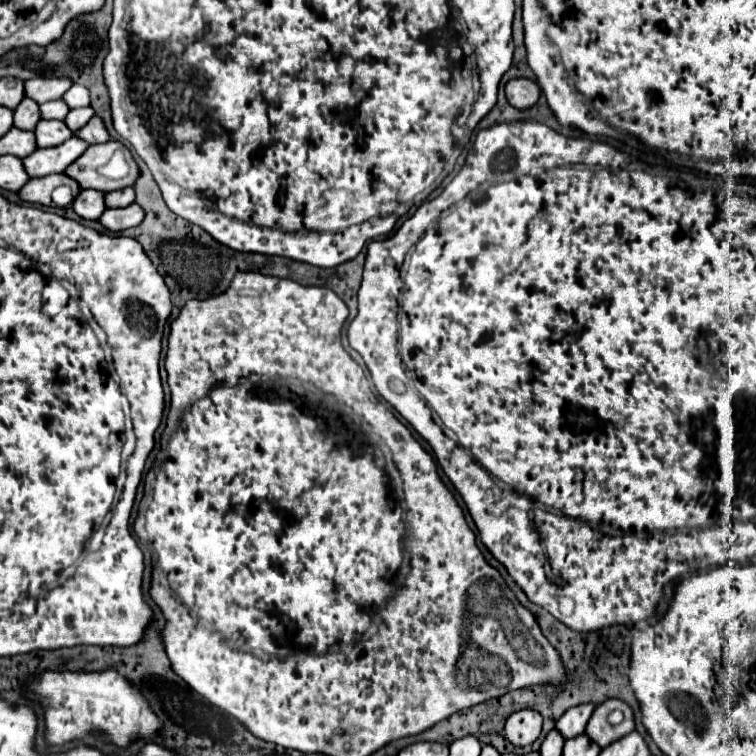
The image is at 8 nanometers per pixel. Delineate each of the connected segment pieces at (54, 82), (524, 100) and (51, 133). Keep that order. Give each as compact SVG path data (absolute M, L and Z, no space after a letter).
M33 78L25 82L25 96L33 98L37 104L49 102L49 100L59 100L65 90L71 88L71 80L67 78Z
M517 78L507 82L505 86L507 102L519 110L531 108L539 100L539 86L533 80L527 78Z
M41 120L33 132L35 132L35 140L37 140L39 148L59 146L67 138L73 136L73 132L61 120Z

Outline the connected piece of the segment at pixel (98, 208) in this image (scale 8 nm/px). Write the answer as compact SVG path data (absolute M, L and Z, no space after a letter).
M81 190L75 202L75 214L83 220L99 220L105 210L105 194L99 190Z

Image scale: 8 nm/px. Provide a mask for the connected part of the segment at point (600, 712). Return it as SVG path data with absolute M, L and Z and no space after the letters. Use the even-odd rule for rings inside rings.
M607 700L603 704L599 704L595 710L593 710L593 716L591 716L591 722L587 722L587 728L585 728L585 734L589 736L591 742L595 742L597 746L605 748L609 746L611 742L627 736L629 732L633 732L635 724L633 724L633 710L621 702L621 700ZM611 710L621 710L623 712L623 722L619 726L609 726L607 724L607 714Z

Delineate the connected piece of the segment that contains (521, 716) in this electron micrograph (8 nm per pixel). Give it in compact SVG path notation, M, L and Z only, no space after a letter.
M519 710L507 718L507 724L503 728L503 738L515 746L523 748L533 744L541 734L543 718L535 710Z

